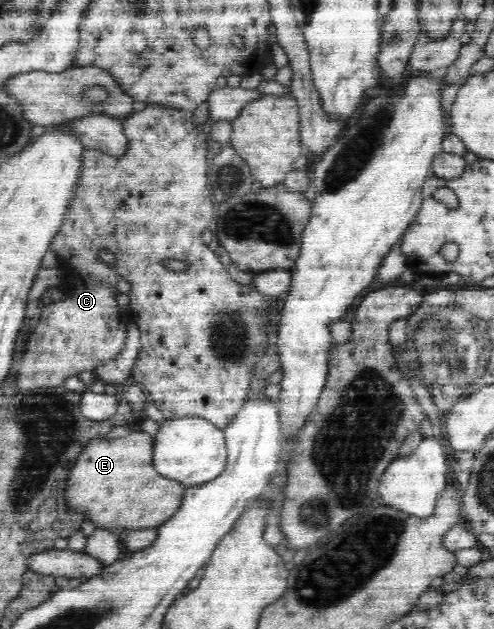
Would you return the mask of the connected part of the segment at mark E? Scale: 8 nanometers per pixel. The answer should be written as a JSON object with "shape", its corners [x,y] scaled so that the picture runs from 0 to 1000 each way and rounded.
{"shape":[[[291,685],[265,688],[257,695],[188,698],[164,717],[148,739],[128,797],[152,816],[176,822],[217,844],[241,851],[245,844],[269,844],[334,831],[366,803],[374,771],[350,766],[322,754],[310,741],[314,698]]]}

